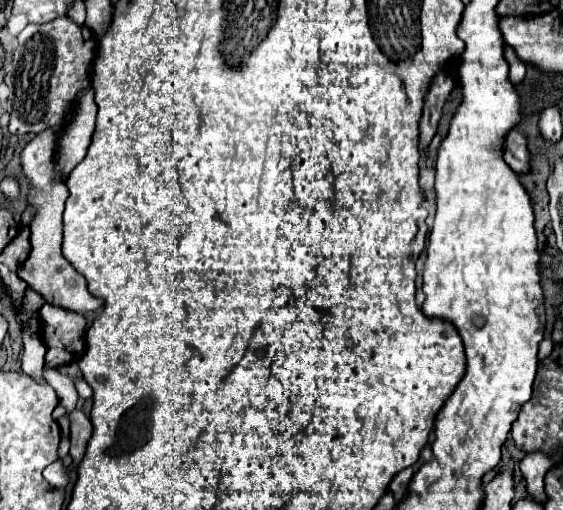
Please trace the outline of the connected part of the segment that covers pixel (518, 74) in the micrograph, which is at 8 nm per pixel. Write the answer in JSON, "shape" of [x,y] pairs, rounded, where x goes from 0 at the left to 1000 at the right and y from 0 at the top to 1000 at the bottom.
{"shape":[[[899,90],[895,106],[899,106],[899,118],[902,118],[902,125],[906,125],[906,157],[917,161],[917,165],[924,165],[924,161],[931,157],[931,149],[934,149],[934,122],[927,122],[927,118],[917,110],[917,102],[913,102],[909,90]]]}

